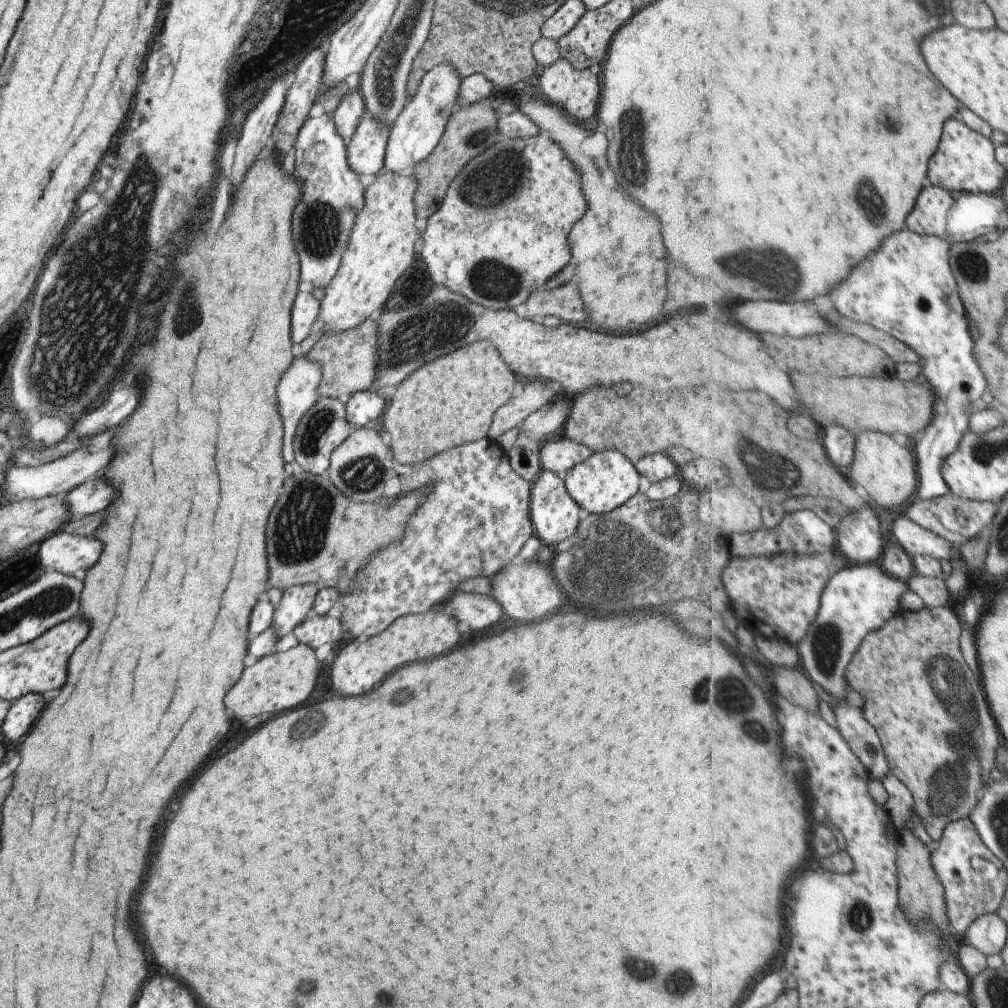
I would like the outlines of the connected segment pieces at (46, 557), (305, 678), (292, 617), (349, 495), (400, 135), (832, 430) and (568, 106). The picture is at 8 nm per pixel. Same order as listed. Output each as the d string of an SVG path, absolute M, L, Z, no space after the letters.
M55 531L39 543L37 558L48 570L61 574L73 574L79 568L89 568L101 550L101 542L93 536L75 536L75 534Z
M298 643L296 646L285 651L264 655L263 664L255 662L249 668L245 668L223 698L223 704L235 712L235 718L247 718L247 716L259 716L259 714L277 714L282 710L299 706L303 700L311 694L317 670L320 664L317 662L315 649L307 644Z
M313 583L290 586L283 590L273 617L273 628L279 639L307 618L317 591Z
M370 424L368 426L361 426L355 428L353 432L349 433L349 436L338 444L329 455L329 468L325 474L329 482L339 490L339 494L343 494L343 498L347 498L349 502L374 502L383 496L383 494L393 494L395 488L399 486L391 486L397 479L397 473L393 469L394 459L391 453L391 448L387 443L385 435L379 427L379 424Z
M449 62L432 67L427 74L421 76L415 94L408 96L389 128L383 161L384 170L407 173L431 154L431 150L435 148L445 130L449 116L459 110L460 105L457 104L459 84L461 84L461 76Z
M830 424L824 426L821 439L831 464L842 472L846 472L855 458L855 432L848 428Z
M559 58L553 64L544 67L537 78L536 87L541 88L551 105L559 107L574 121L587 120L596 112L600 95L599 77L589 73L588 69L575 70L565 59Z

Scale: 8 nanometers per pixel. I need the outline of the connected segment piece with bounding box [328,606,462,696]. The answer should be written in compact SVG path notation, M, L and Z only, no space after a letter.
M440 606L421 613L398 616L379 634L371 635L366 640L355 638L341 648L337 656L330 658L331 686L343 696L369 692L387 676L387 672L399 668L401 664L423 660L423 656L431 658L451 650L457 644L461 631L462 627L455 622L455 618Z

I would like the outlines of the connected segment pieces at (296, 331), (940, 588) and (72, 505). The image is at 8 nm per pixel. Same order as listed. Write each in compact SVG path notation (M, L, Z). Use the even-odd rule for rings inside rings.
M299 292L293 306L291 306L291 344L299 346L301 340L316 327L319 305L310 292Z
M917 572L907 580L910 591L919 594L927 607L953 607L953 600L949 588L942 577L931 578Z
M95 478L93 482L83 483L71 489L63 500L69 508L70 516L77 516L77 514L85 516L103 510L113 498L115 498L113 488L103 480Z

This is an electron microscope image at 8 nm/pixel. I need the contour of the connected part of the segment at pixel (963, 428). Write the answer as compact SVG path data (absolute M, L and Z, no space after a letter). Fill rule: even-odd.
M905 228L883 242L883 250L875 252L869 262L861 262L851 276L833 288L829 300L834 308L848 319L871 324L879 330L892 334L911 346L923 358L922 370L927 382L935 390L935 418L926 428L923 435L918 437L916 454L918 473L921 478L916 498L931 500L941 498L951 493L951 487L943 478L943 464L962 444L963 436L968 431L972 412L980 403L979 398L989 389L986 374L983 374L978 359L974 355L974 344L971 340L966 305L962 300L954 270L951 268L951 246L947 239L935 235L922 235Z

